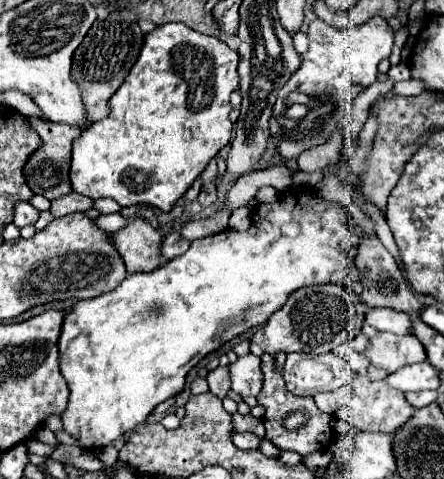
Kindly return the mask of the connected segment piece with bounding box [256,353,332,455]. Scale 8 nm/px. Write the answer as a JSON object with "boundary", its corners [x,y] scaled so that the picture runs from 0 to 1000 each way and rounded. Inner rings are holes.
{"boundary":[[[595,737],[586,741],[586,754],[590,754],[590,779],[595,779],[595,808],[577,833],[581,833],[581,846],[599,854],[590,871],[590,883],[599,891],[595,912],[613,921],[631,942],[662,942],[671,950],[694,950],[716,937],[730,937],[748,921],[748,891],[743,891],[748,871],[739,871],[739,862],[721,862],[703,829],[667,829],[644,812],[617,745]],[[653,875],[658,875],[658,891],[649,891]]]}

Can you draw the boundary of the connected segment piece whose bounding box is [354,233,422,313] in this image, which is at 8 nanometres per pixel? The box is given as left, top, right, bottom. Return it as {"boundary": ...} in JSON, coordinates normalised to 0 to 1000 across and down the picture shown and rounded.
{"boundary":[[[815,486],[811,511],[806,511],[806,532],[802,532],[797,549],[811,566],[811,591],[815,591],[815,603],[820,603],[811,620],[824,628],[829,641],[883,641],[883,645],[910,649],[910,653],[941,653],[946,649],[950,637],[941,633],[932,612],[923,608],[923,599],[914,595],[905,566],[896,562],[892,545],[874,528],[874,520],[856,507],[851,491]]]}

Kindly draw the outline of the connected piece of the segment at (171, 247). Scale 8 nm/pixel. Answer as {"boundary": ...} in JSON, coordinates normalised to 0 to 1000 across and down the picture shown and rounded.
{"boundary":[[[401,486],[374,491],[369,503],[365,503],[365,541],[369,541],[369,549],[401,537],[401,532],[410,532],[410,528],[419,528],[423,516],[428,516],[428,503],[414,503]]]}

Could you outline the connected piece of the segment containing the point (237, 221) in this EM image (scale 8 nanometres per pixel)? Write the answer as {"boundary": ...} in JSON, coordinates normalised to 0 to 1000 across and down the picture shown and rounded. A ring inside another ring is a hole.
{"boundary":[[[541,432],[532,436],[523,449],[518,449],[518,478],[532,478],[532,482],[550,482],[563,474],[563,436],[559,432]]]}

